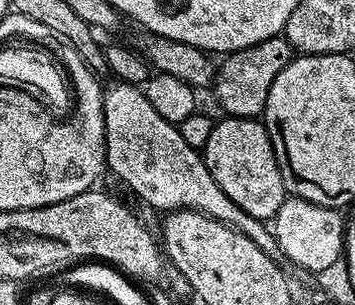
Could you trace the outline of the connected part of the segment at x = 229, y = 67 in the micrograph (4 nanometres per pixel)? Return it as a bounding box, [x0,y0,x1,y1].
[211,37,294,119]

